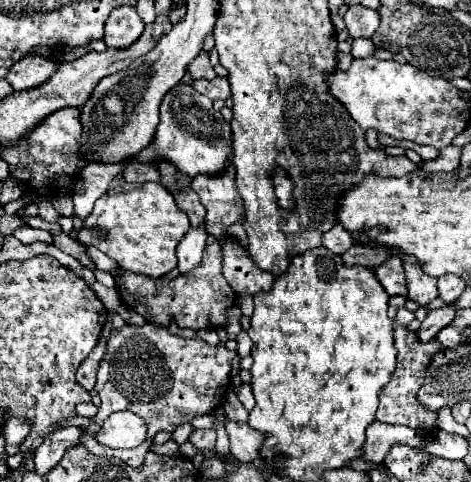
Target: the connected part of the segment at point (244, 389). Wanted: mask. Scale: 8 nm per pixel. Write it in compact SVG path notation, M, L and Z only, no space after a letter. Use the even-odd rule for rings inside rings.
M240 385L236 389L236 397L246 407L246 411L252 411L252 407L254 407L254 395L252 395L252 387L250 385Z

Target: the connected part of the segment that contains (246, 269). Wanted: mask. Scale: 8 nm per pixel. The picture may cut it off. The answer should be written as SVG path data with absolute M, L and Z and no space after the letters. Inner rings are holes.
M224 237L222 243L222 273L230 287L238 295L254 295L258 291L268 291L272 287L274 275L270 271L262 271L248 255L246 247L232 237Z

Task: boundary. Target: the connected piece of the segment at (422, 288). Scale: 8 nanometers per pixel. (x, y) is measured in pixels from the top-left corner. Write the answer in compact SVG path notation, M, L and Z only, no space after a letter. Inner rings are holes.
M404 257L404 269L408 279L408 299L418 303L420 307L426 307L438 297L436 291L436 279L422 273L418 261L414 257Z

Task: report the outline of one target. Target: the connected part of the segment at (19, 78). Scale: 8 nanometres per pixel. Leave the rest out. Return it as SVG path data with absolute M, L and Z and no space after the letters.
M26 55L8 69L6 81L12 85L14 91L24 91L24 89L42 85L54 73L54 69L56 69L56 65L44 57Z

